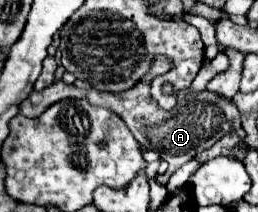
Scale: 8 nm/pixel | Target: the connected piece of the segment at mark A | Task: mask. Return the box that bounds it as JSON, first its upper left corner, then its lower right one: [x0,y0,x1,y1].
[21,56,241,172]

